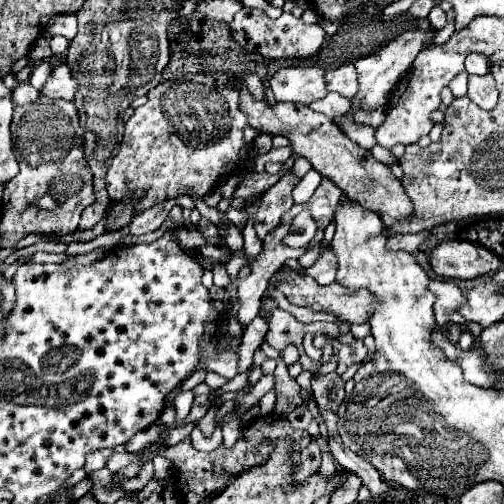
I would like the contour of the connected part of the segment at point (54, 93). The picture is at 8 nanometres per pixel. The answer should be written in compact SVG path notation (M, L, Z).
M61 64L53 70L51 80L43 86L41 90L45 96L51 98L65 98L65 100L73 100L79 92L79 84L77 80L71 76L71 68L67 64Z

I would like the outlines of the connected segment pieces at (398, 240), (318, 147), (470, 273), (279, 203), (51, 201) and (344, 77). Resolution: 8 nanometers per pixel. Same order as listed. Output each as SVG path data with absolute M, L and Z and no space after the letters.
M419 232L419 234L393 234L387 242L389 250L407 250L415 252L431 234L429 232Z
M243 92L239 104L243 104L243 110L249 114L253 128L259 128L259 132L269 132L273 136L277 134L287 136L297 156L307 158L313 164L313 168L321 172L325 178L333 180L343 190L345 196L361 202L369 210L379 212L385 228L391 228L395 222L411 218L413 202L403 190L399 178L393 176L391 168L375 160L369 150L349 140L349 136L343 130L339 130L339 126L333 120L329 120L325 114L313 112L309 106L303 104L277 102L275 106L267 106L259 100L251 100L247 92Z
M451 240L441 242L431 252L431 266L435 274L445 278L475 280L483 274L503 268L503 260L479 244L467 240Z
M285 174L275 186L271 186L269 190L263 192L261 208L259 208L257 216L255 216L255 230L257 230L257 236L261 240L267 236L267 232L277 228L279 222L281 222L281 216L287 210L291 210L291 206L293 206L291 190L293 190L293 186L297 182L299 182L297 176Z
M45 194L45 196L37 198L37 200L33 200L33 202L31 202L31 206L41 208L41 210L55 210L55 208L59 208L59 202L57 202L53 196Z
M345 64L337 70L327 72L327 90L329 92L339 92L345 98L353 98L359 90L357 82L357 70L353 64Z

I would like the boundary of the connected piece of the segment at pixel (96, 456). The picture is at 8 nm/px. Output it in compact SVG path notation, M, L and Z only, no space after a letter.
M105 448L105 450L97 450L97 452L91 452L87 454L87 462L85 462L85 470L87 472L93 472L93 470L99 470L107 464L107 460L113 456L115 450L111 448Z

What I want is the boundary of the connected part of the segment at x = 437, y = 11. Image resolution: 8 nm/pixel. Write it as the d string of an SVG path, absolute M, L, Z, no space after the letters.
M435 6L431 12L429 12L429 24L433 26L433 28L437 28L437 30L441 30L443 26L445 26L445 12L439 8L439 6Z

